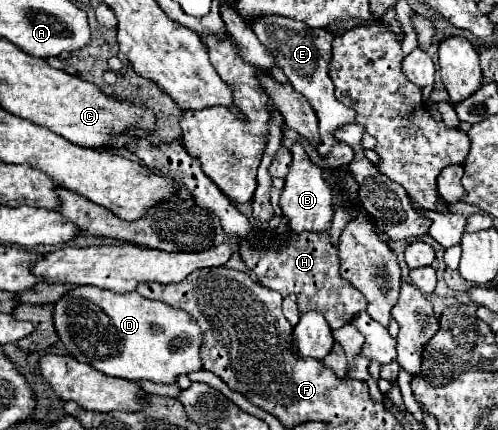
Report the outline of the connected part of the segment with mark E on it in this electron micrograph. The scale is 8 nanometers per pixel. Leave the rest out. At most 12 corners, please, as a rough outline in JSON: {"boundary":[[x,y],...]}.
{"boundary":[[288,17],[252,21],[320,121],[318,153],[356,111],[328,77],[334,35]]}

